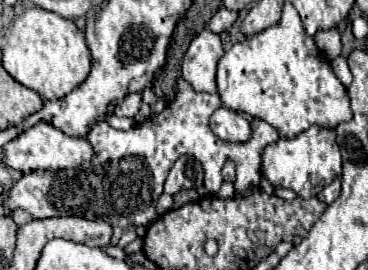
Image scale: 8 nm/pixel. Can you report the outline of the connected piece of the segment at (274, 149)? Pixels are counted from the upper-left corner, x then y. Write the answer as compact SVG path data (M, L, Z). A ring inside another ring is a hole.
M310 126L306 132L286 138L280 136L278 142L268 144L262 150L262 164L260 174L274 186L274 188L290 188L300 198L316 196L324 186L328 186L334 178L342 174L342 156L336 144L336 134L332 128Z

